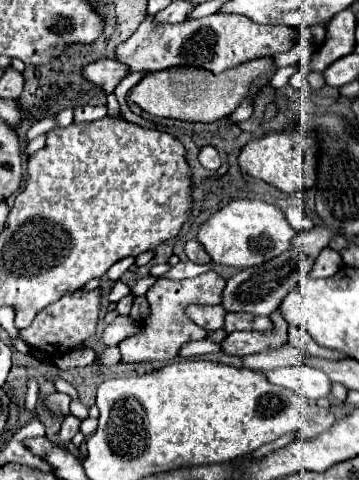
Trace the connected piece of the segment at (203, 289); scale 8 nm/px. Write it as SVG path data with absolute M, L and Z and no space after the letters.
M209 270L195 278L185 280L171 280L171 278L157 278L157 282L147 290L147 300L151 304L151 316L143 322L143 330L137 336L131 336L119 344L121 362L155 362L155 360L175 360L179 348L185 342L201 340L207 337L207 331L193 324L185 316L185 308L191 304L221 304L221 290L225 280L215 272Z

